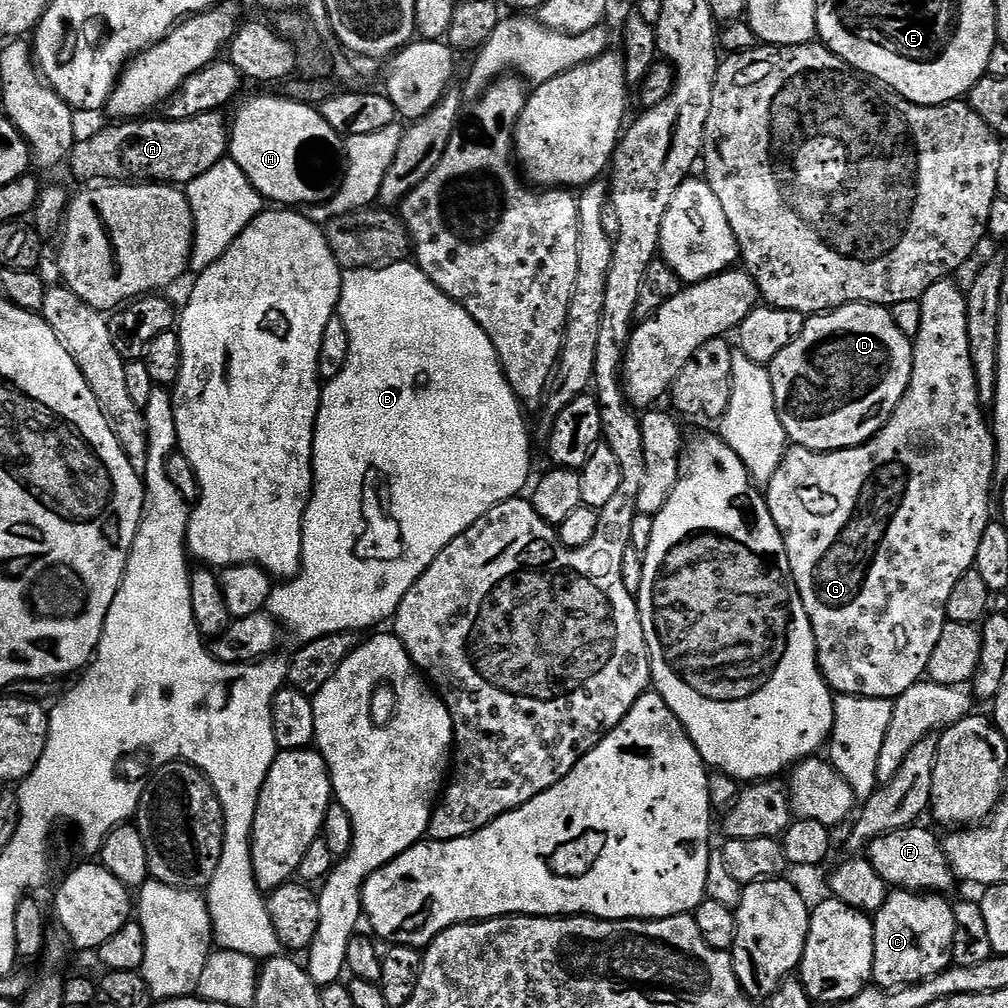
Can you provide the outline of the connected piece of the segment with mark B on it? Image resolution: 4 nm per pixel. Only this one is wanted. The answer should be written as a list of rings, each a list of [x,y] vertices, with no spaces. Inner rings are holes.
[[[393,262],[375,268],[353,268],[343,273],[340,281],[340,321],[350,334],[350,358],[338,378],[327,381],[320,393],[318,418],[314,426],[314,446],[312,447],[312,497],[304,515],[302,526],[302,558],[300,573],[285,579],[273,587],[266,605],[267,611],[285,629],[288,628],[303,642],[322,638],[331,632],[356,632],[367,624],[391,621],[396,615],[402,598],[418,582],[420,575],[438,558],[438,554],[458,534],[472,528],[494,506],[504,500],[519,497],[524,487],[527,489],[528,475],[532,472],[532,448],[528,445],[528,428],[524,425],[522,405],[504,377],[500,360],[496,357],[490,338],[466,314],[461,304],[455,304],[414,262]]]

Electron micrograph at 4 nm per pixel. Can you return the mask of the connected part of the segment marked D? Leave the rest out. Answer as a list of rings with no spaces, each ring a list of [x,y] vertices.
[[[843,304],[831,312],[807,317],[798,338],[770,365],[774,402],[789,441],[797,448],[837,452],[877,436],[906,394],[912,373],[912,346],[909,336],[894,326],[891,311],[878,304]]]

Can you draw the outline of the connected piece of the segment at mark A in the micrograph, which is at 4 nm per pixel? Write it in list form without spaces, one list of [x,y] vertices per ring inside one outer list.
[[[223,111],[218,112],[199,112],[194,118],[182,118],[181,120],[170,120],[167,118],[159,118],[160,120],[148,120],[149,118],[128,118],[123,122],[109,123],[94,138],[86,141],[77,141],[73,146],[70,157],[70,165],[72,164],[72,172],[80,180],[88,180],[84,182],[155,182],[157,184],[170,184],[173,186],[186,186],[190,182],[194,182],[194,178],[202,178],[202,174],[206,174],[206,170],[210,170],[210,166],[218,166],[220,160],[225,159],[230,152],[230,120]]]

